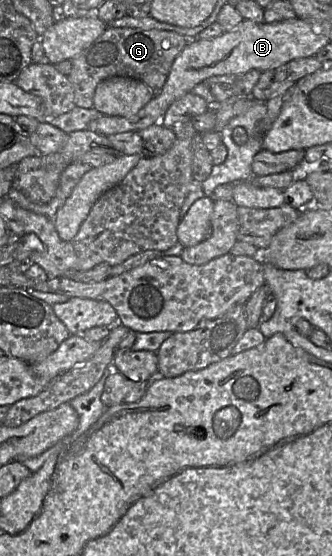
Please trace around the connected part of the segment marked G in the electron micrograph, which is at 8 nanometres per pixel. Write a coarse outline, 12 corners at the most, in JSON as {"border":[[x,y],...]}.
{"border":[[108,27],[71,59],[75,106],[115,76],[159,94],[188,42]]}

